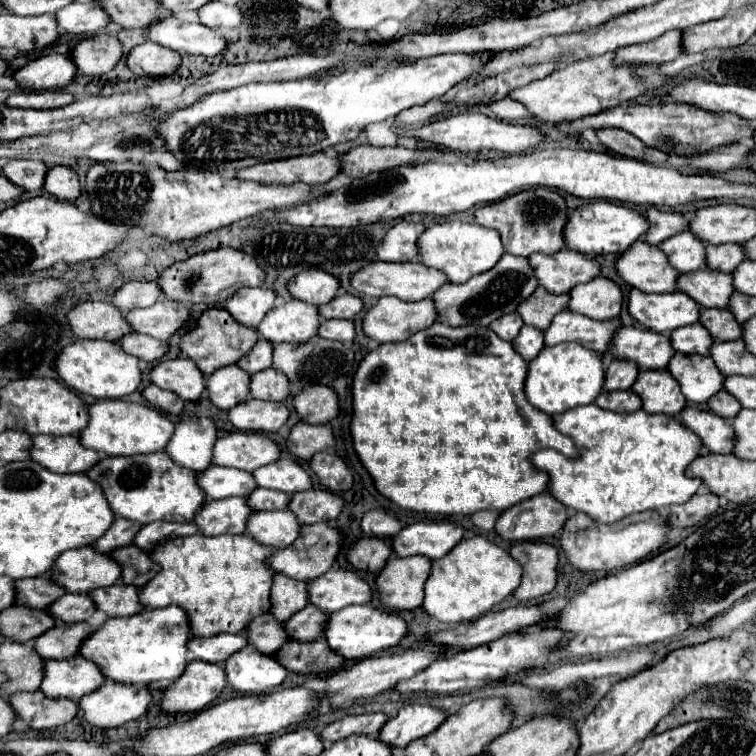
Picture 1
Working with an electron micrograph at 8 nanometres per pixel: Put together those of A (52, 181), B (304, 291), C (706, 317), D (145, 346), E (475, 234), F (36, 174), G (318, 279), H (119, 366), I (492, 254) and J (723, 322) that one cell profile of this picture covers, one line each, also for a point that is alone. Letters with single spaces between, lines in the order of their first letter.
A
B G
C J
D
E I
F
H

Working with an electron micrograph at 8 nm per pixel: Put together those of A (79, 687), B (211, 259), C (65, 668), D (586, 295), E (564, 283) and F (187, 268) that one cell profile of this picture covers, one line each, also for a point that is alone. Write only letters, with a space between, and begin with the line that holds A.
A C
B F
D
E

